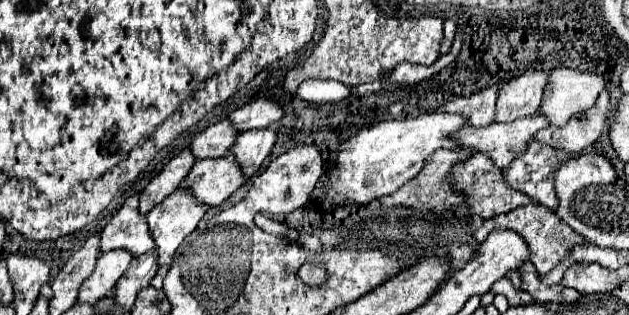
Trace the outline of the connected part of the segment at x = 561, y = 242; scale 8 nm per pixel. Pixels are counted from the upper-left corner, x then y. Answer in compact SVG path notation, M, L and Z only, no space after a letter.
M527 204L527 206L519 206L515 210L511 210L509 214L501 214L496 216L495 220L484 220L483 224L473 232L473 237L477 243L483 242L486 237L495 228L511 228L515 232L519 232L531 250L531 262L535 264L537 272L541 272L543 276L549 274L575 246L585 246L589 244L581 234L577 234L567 222L563 222L553 210L547 210L545 206L539 204Z

